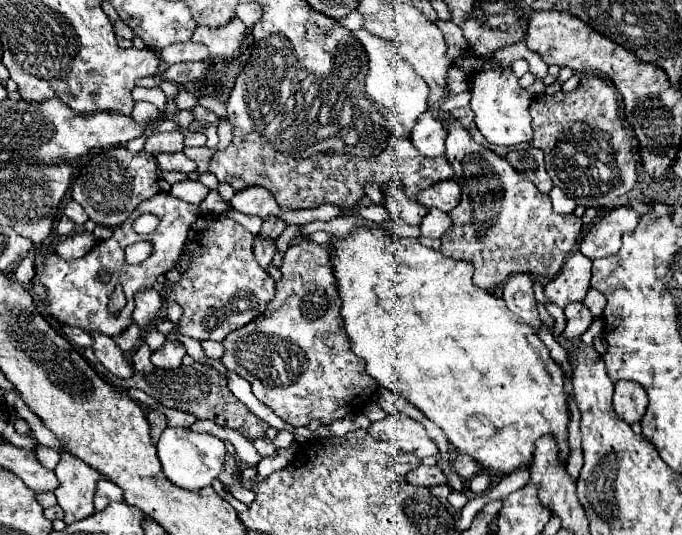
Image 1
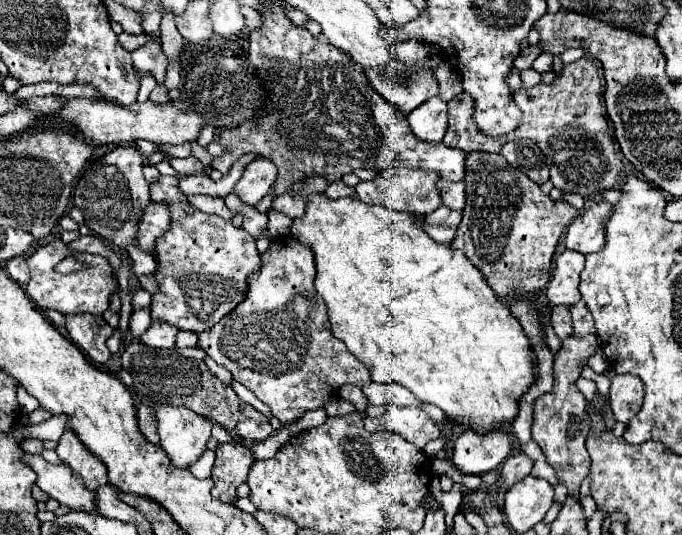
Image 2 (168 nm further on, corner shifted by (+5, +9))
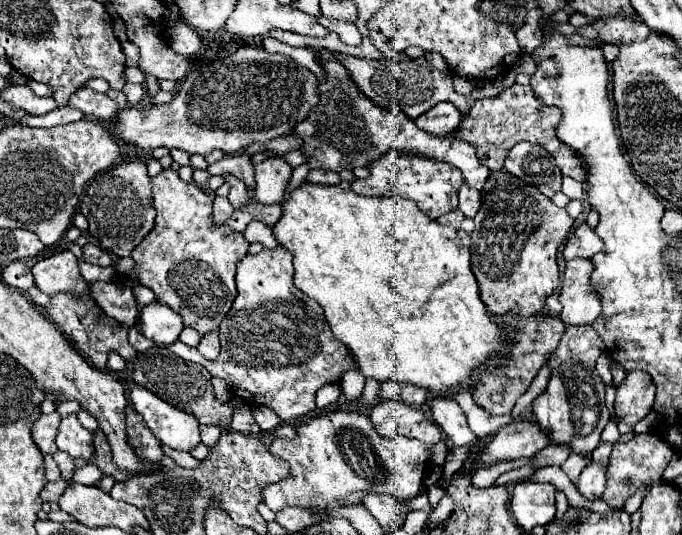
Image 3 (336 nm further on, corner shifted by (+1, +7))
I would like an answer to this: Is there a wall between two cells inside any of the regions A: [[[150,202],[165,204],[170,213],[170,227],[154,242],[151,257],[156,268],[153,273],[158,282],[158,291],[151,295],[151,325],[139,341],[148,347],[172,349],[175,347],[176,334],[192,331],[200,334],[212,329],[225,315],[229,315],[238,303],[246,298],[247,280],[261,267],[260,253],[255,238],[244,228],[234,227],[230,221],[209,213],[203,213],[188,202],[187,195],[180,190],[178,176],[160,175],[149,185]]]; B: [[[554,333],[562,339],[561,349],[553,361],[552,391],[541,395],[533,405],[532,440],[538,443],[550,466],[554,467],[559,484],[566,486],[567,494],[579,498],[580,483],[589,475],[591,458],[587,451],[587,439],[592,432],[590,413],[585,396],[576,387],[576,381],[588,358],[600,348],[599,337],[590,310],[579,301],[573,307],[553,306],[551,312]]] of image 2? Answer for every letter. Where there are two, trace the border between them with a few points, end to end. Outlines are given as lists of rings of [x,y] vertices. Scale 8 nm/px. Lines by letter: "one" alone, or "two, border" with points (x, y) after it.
A: two, border (152, 320), (169, 322), (179, 329)
B: two, border (569, 308), (572, 329), (570, 334), (563, 340)

